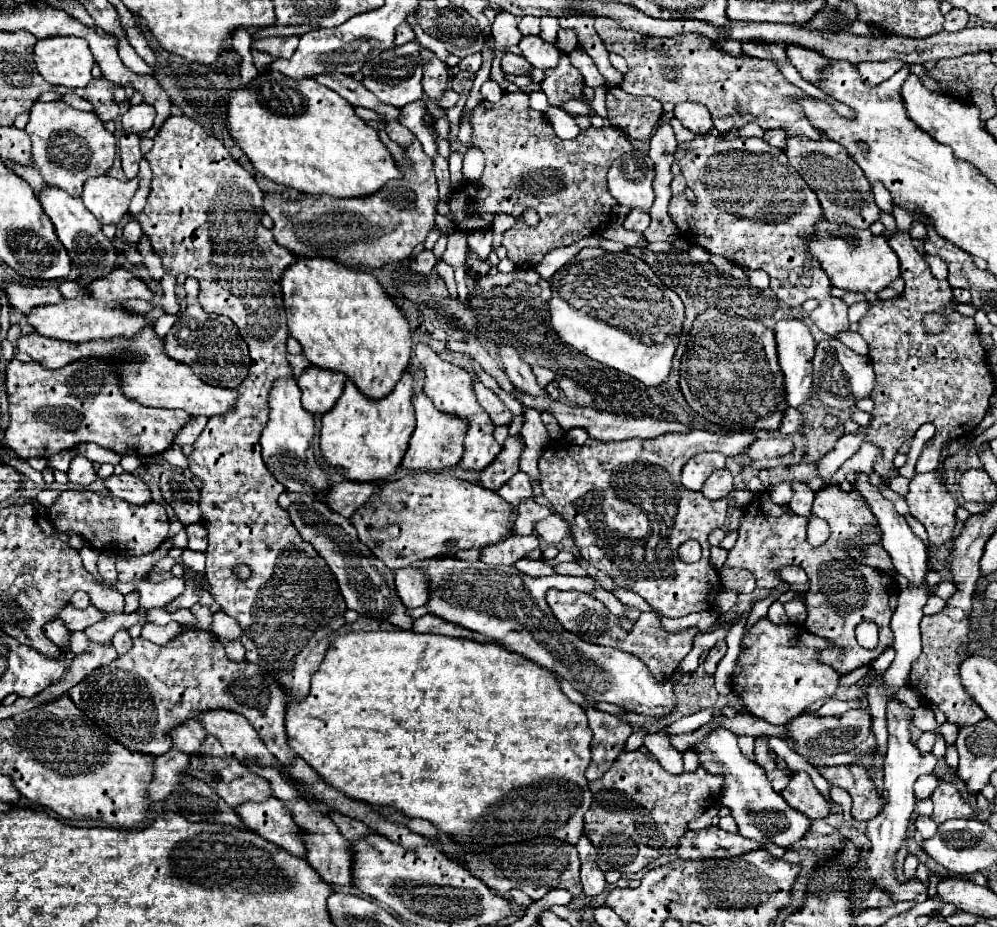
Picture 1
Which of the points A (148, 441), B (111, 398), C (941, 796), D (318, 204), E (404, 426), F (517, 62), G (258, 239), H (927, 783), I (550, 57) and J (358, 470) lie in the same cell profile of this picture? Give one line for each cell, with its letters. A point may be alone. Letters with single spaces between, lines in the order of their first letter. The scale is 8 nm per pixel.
A B
C
D
E J
F
G
H
I

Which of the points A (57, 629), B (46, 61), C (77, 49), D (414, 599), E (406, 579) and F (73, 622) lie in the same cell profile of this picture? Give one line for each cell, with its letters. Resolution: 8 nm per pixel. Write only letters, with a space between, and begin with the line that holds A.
A
B C
D E
F

